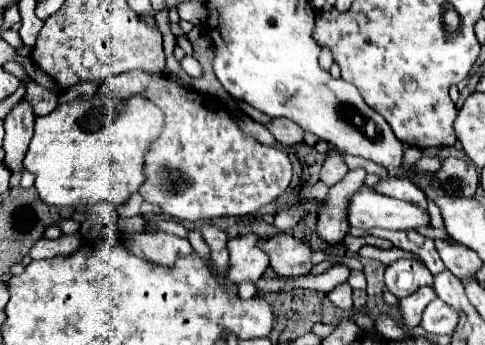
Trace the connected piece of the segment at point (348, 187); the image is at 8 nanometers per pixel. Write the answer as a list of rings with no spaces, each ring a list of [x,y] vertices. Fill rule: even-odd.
[[[353,169],[339,183],[329,187],[325,205],[321,207],[319,221],[317,221],[317,233],[325,241],[337,243],[347,235],[349,231],[347,207],[349,207],[351,197],[359,193],[359,189],[363,189],[365,177],[367,177],[365,169]]]

